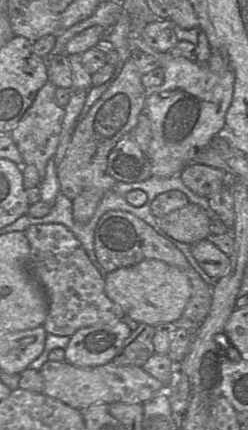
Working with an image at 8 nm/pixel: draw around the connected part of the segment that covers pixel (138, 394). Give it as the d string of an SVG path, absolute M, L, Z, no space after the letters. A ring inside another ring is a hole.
M47 361L40 372L43 377L43 394L79 410L97 403L143 404L167 391L167 387L142 367L118 366L112 361L95 367L77 367L68 362Z

